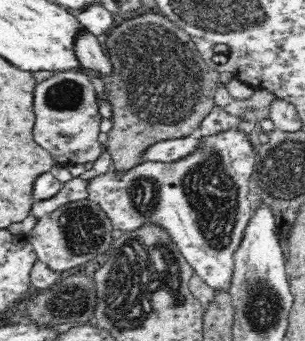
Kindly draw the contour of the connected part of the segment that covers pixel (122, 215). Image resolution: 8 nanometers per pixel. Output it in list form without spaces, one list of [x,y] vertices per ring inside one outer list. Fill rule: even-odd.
[[[235,128],[218,136],[200,137],[200,146],[200,151],[184,161],[163,163],[145,160],[122,176],[112,170],[96,176],[89,180],[88,199],[100,204],[111,219],[114,230],[136,230],[144,224],[163,226],[172,235],[195,274],[215,293],[229,293],[233,288],[234,254],[239,250],[253,218],[248,192],[257,161],[256,147],[250,143],[248,135],[236,132]]]

